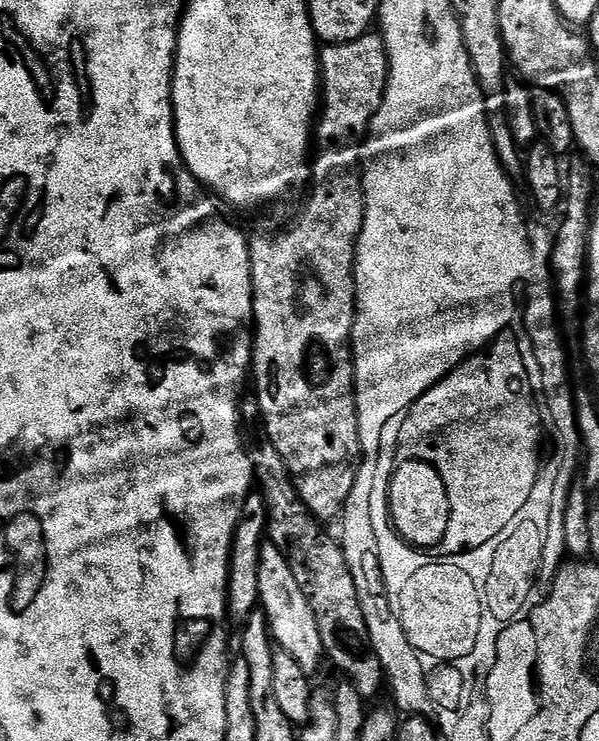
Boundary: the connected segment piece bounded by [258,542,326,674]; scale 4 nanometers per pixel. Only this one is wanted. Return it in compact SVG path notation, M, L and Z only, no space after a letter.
M270 542L260 545L260 561L258 562L258 590L260 591L259 607L268 619L268 630L275 647L279 651L290 654L298 666L309 674L320 663L325 663L326 657L322 646L322 634L318 634L318 622L314 618L314 610L310 610L310 602L306 602L306 594L294 579L294 570L286 562L282 550Z

